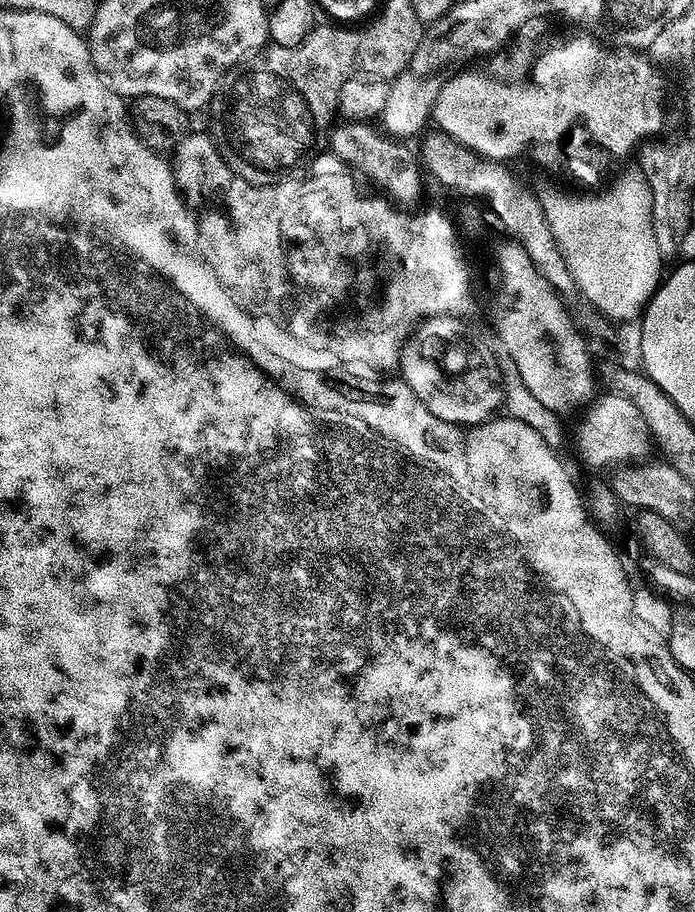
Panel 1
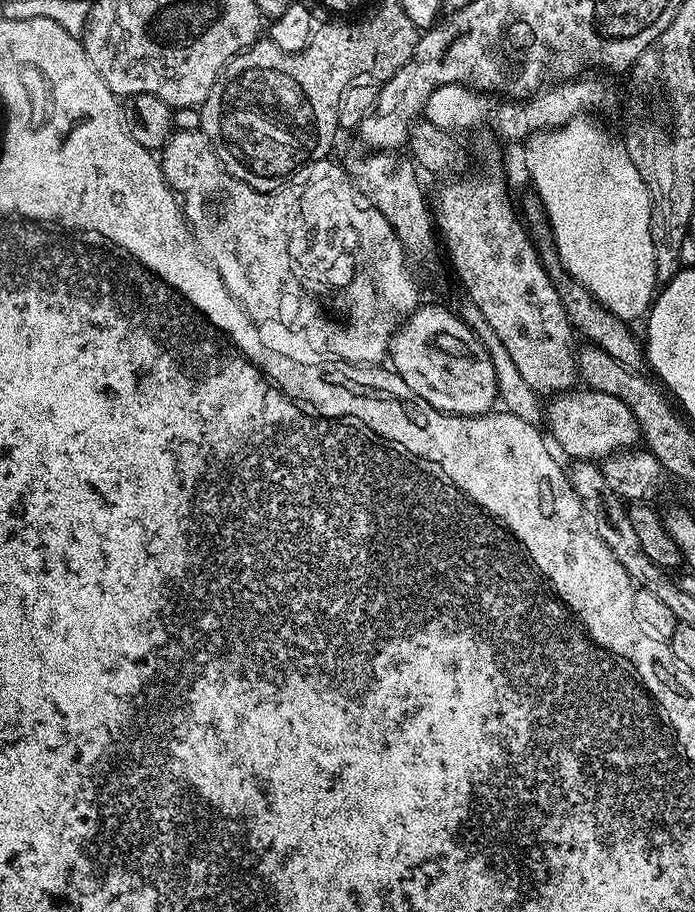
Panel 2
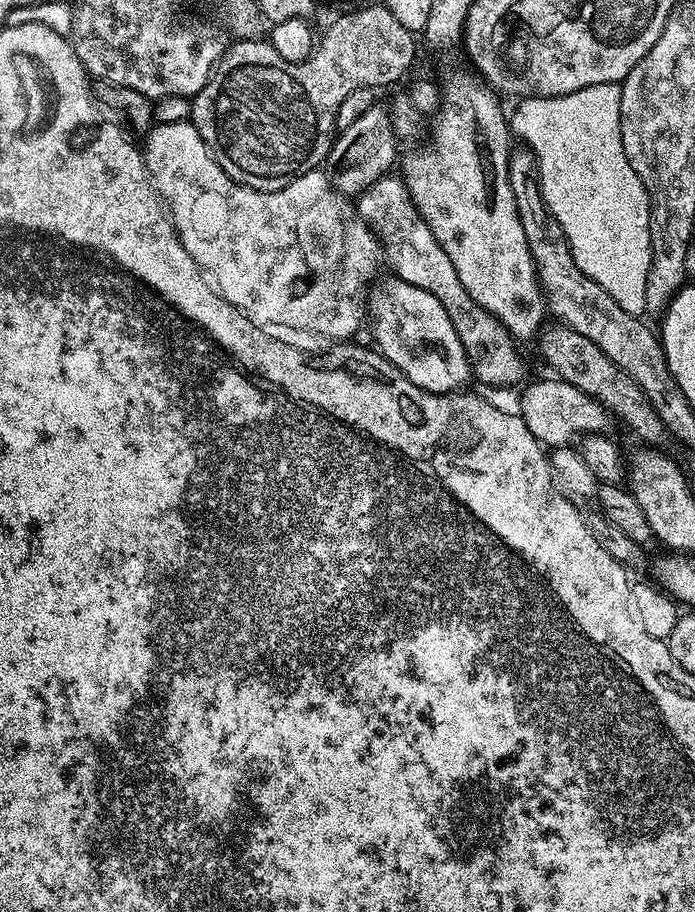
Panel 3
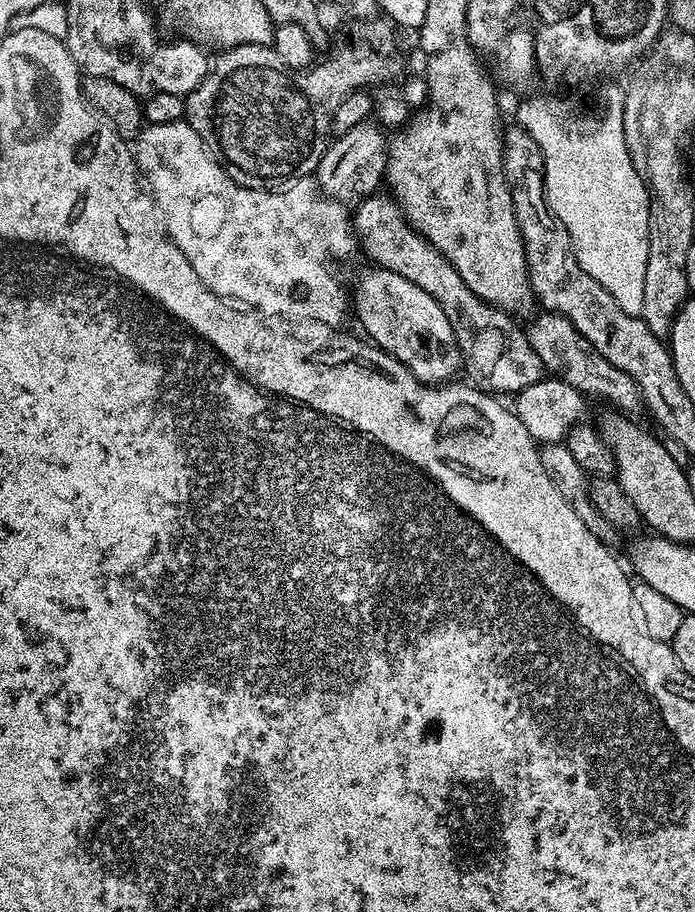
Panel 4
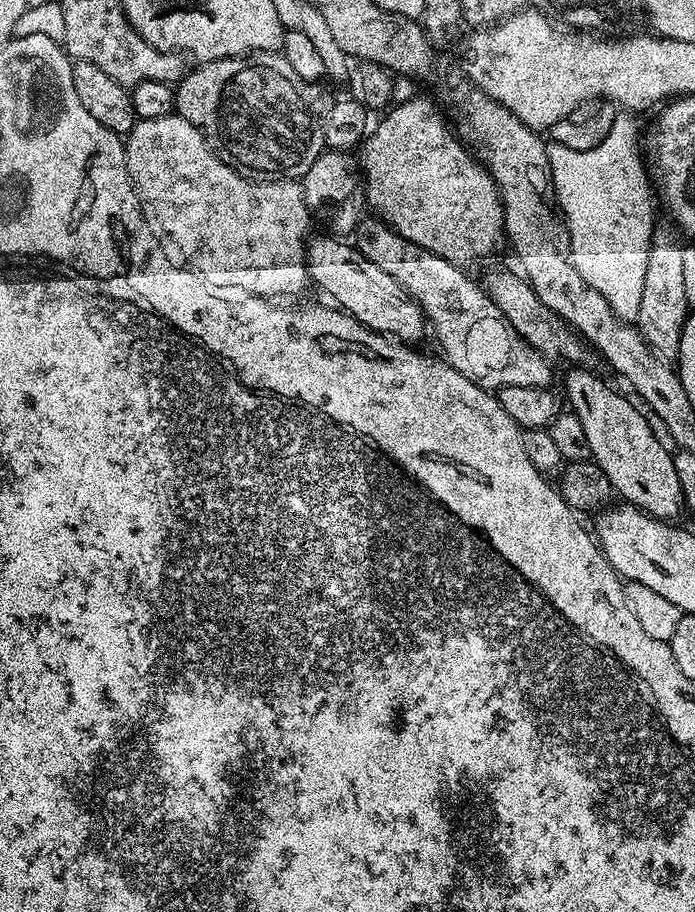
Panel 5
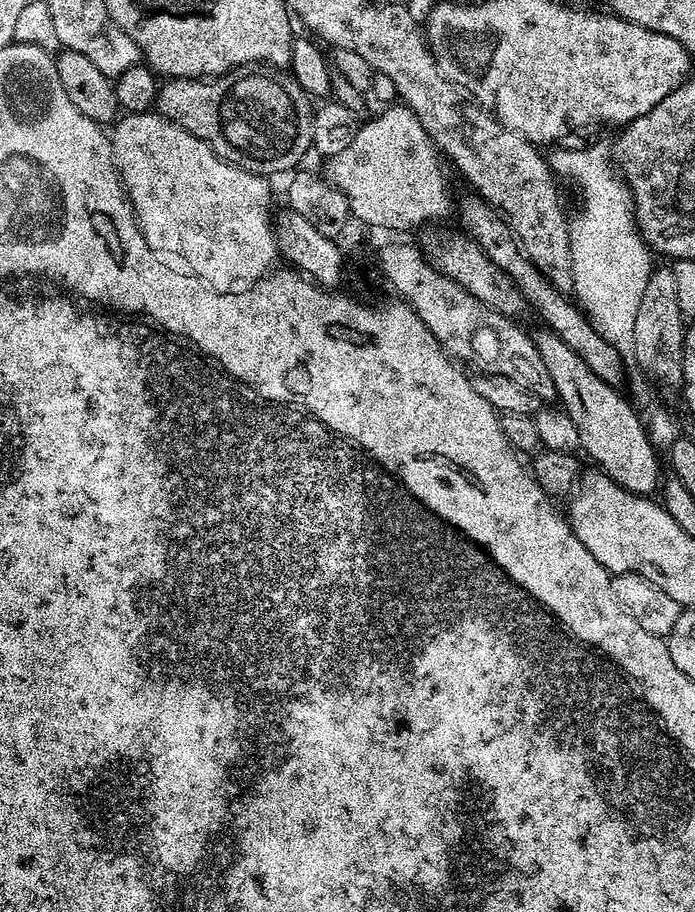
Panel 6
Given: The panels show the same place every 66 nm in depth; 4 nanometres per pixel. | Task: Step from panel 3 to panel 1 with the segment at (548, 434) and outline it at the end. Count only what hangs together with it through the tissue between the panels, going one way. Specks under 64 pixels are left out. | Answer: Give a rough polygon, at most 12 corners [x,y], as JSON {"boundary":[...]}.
{"boundary":[[630,398],[587,409],[580,456],[590,467],[635,466],[654,451]]}

